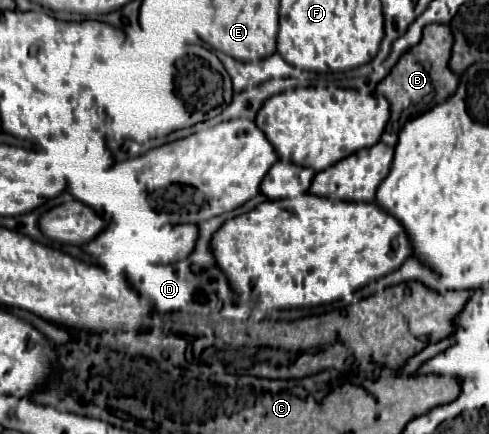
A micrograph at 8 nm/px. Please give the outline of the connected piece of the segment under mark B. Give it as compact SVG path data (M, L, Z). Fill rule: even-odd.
M430 24L428 28L424 28L420 44L408 50L392 68L392 72L376 86L374 96L384 96L390 102L390 120L388 120L386 132L398 132L398 128L404 122L424 114L426 110L444 102L456 92L458 78L448 70L450 48L452 48L450 28L442 24ZM440 70L442 70L442 76L440 76Z

